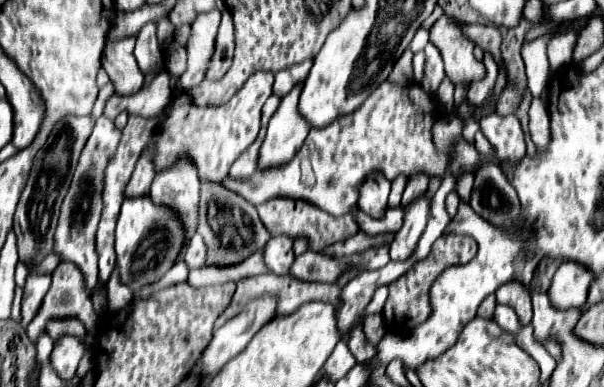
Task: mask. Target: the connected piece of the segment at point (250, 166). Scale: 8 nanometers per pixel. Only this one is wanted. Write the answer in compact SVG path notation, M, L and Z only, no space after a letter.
M265 129L259 131L255 143L251 143L251 147L247 147L247 151L243 151L243 153L239 155L239 159L231 165L231 171L229 171L231 177L243 181L243 179L249 179L249 177L257 171L255 163L257 163L257 153L259 153L259 147L261 147L263 137L265 137Z

